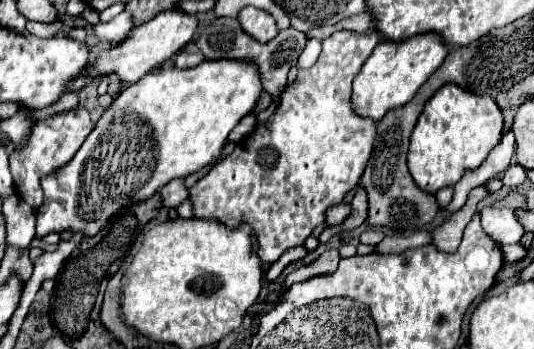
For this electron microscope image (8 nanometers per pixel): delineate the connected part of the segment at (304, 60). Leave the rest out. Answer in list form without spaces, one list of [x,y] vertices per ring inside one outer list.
[[[309,39],[305,49],[299,55],[299,69],[309,69],[317,61],[319,53],[321,53],[321,41],[319,39]]]

